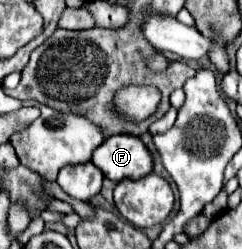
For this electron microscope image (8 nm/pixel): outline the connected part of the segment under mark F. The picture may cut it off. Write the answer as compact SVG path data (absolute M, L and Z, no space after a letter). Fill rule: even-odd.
M127 134L107 138L99 148L95 148L91 162L113 182L121 182L125 178L139 180L153 170L151 154L141 138Z

